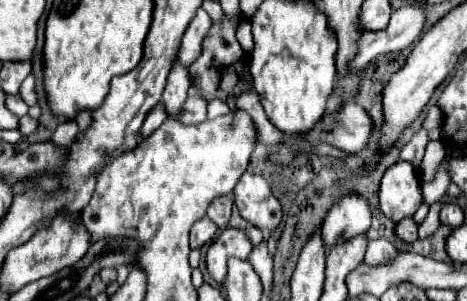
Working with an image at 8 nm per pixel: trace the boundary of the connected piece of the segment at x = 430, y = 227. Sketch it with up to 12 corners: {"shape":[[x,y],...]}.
{"shape":[[441,201],[431,205],[419,225],[419,237],[429,237],[441,225]]}

